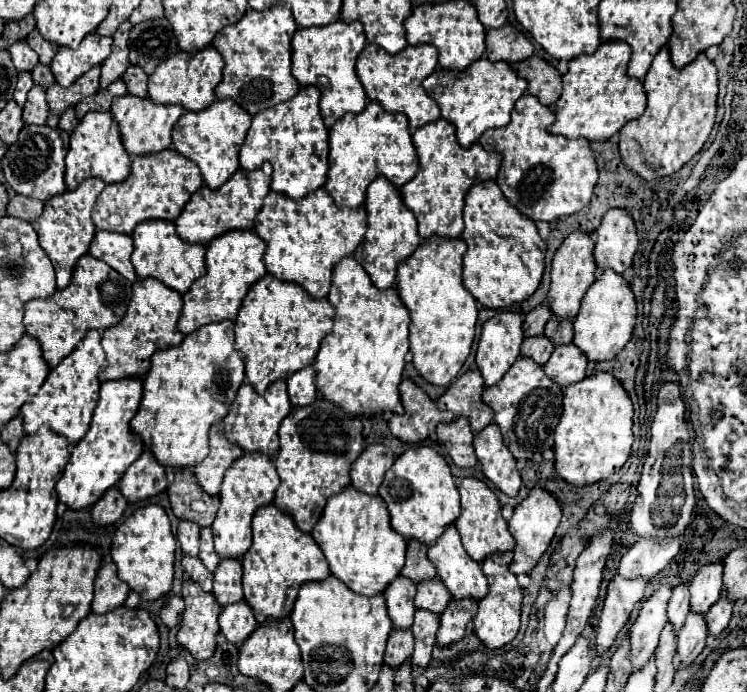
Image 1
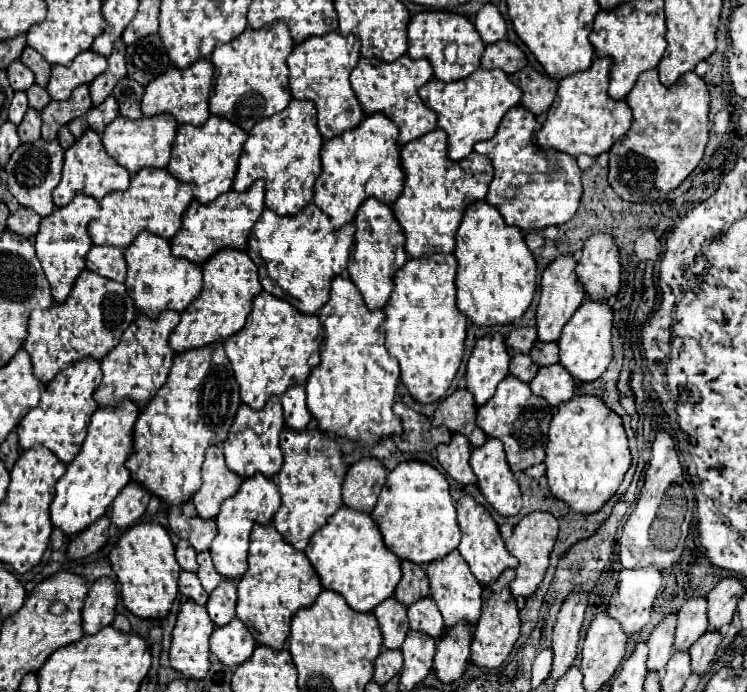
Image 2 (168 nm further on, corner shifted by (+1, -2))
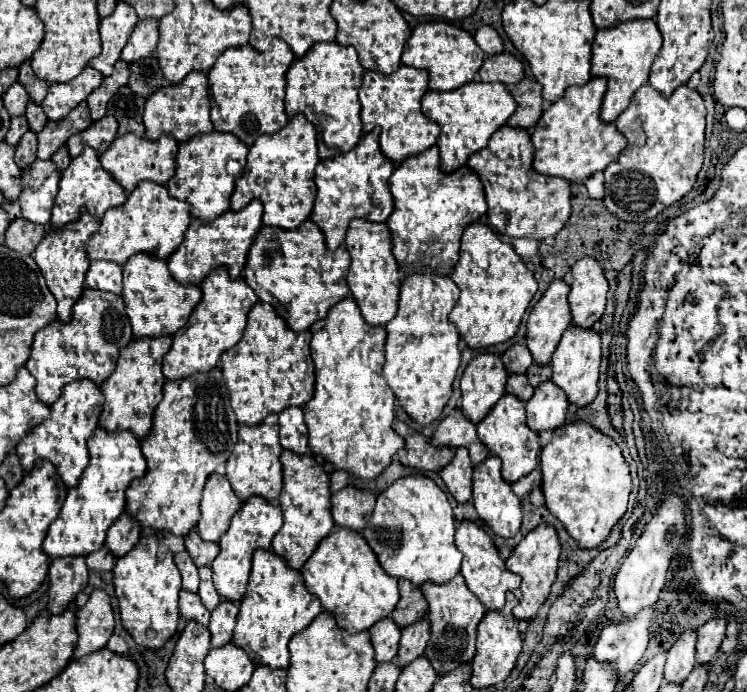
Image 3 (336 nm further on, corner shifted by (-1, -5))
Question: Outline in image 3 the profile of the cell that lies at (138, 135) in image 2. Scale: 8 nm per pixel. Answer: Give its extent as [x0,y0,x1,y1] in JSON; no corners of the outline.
[100,134,178,192]

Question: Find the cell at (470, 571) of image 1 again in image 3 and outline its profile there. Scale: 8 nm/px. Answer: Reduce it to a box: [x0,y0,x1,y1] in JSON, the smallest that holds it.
[420,574,486,676]

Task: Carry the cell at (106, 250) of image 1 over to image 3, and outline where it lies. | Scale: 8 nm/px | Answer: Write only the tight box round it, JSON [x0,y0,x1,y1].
[86,262,122,294]

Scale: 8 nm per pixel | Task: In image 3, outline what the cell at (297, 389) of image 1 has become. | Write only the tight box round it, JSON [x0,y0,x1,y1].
[280,408,308,454]

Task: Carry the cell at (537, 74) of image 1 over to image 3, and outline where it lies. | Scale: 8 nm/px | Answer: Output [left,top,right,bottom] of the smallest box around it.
[506,78,542,130]

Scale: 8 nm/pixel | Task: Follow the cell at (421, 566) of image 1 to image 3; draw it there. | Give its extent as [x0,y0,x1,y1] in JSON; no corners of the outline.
[392,582,428,628]

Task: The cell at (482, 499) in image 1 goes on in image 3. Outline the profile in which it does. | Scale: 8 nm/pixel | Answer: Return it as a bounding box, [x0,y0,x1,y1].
[456,522,520,612]

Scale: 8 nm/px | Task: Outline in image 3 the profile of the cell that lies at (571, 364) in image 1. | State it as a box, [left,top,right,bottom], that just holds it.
[526,382,568,434]

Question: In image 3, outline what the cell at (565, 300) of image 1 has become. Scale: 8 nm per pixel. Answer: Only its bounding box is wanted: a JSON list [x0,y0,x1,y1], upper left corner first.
[526,280,572,366]

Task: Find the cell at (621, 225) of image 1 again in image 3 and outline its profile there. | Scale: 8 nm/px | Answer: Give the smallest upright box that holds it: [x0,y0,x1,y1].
[568,258,608,328]

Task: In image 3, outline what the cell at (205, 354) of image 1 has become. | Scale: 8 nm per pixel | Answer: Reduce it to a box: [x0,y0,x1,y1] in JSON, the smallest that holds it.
[126,368,238,536]

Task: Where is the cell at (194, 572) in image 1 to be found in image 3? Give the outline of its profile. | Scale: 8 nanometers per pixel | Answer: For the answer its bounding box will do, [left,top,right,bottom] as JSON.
[180,590,210,626]

